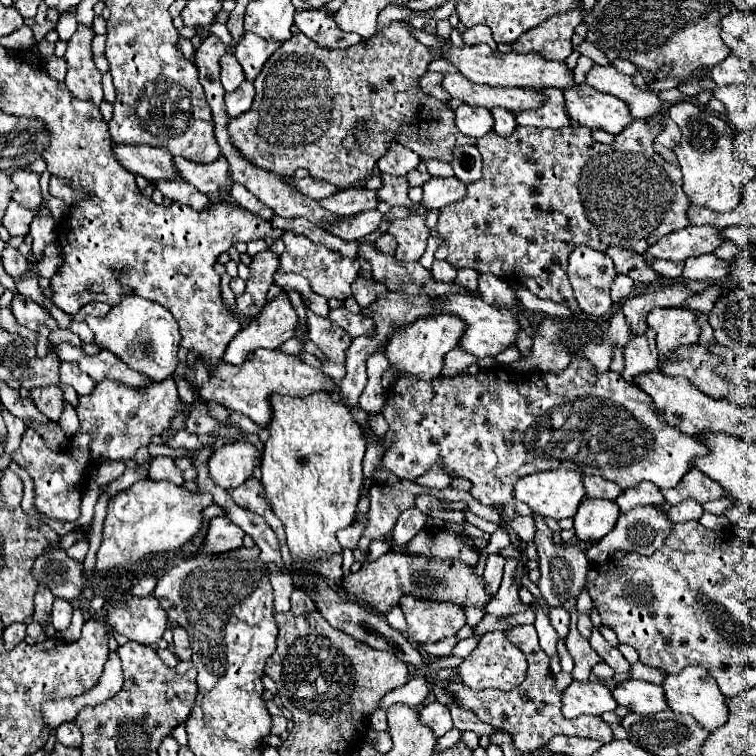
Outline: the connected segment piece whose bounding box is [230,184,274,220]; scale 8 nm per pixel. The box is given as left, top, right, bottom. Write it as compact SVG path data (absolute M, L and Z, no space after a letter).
M234 184L232 190L230 190L230 194L232 194L234 202L236 202L240 208L244 208L244 210L248 210L248 212L252 212L252 214L260 214L260 218L264 218L264 220L272 220L272 218L274 218L274 212L272 212L268 206L264 206L254 194L248 194L248 190L246 190L244 186Z

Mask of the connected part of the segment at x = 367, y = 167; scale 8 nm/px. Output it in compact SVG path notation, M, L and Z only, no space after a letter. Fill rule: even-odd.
M406 20L392 22L384 34L376 34L346 50L320 48L310 38L304 38L304 34L294 34L280 46L280 50L272 54L272 58L268 58L262 72L256 76L256 96L252 108L228 122L232 144L248 162L260 166L262 170L280 176L294 176L298 168L306 168L310 176L326 180L338 188L350 188L364 182L376 168L378 158L384 154L390 142L404 144L420 158L440 158L450 162L454 146L474 144L476 140L460 134L454 124L454 112L444 102L428 98L420 92L418 78L428 72L432 52L410 34L408 26L410 24ZM356 120L366 122L364 132L356 134ZM348 134L358 138L358 146L354 150L346 150L342 146L342 140Z

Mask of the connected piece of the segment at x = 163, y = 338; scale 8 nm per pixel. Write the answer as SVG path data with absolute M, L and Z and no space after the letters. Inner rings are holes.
M126 296L104 318L88 318L88 326L94 332L98 346L114 352L132 370L148 376L154 382L162 382L174 374L178 366L176 352L180 344L180 330L178 322L164 306L140 296Z

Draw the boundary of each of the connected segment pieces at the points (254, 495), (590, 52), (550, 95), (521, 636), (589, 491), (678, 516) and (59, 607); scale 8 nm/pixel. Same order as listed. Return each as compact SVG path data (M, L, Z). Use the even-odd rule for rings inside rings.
M250 478L248 482L244 482L244 486L238 486L238 490L228 490L228 494L232 496L232 500L240 508L246 508L250 512L260 514L270 524L270 528L278 536L280 544L286 544L282 522L276 518L276 514L272 514L272 506L268 506L268 500L264 500L264 486L260 480Z
M583 42L580 44L580 46L575 46L573 48L574 50L577 50L581 55L586 55L597 64L603 66L612 65L611 62L609 62L609 60L606 58L605 54L590 42L586 42L586 46Z
M540 90L548 102L540 110L522 110L516 114L518 126L536 126L536 128L564 128L570 124L570 118L564 110L562 90Z
M532 624L516 626L506 632L512 644L516 644L526 660L528 660L528 674L526 680L512 692L500 692L500 690L472 690L468 686L458 686L458 698L462 706L470 708L482 722L494 726L496 730L508 730L516 738L516 748L520 750L534 750L550 742L556 734L566 736L586 736L586 738L598 738L602 742L610 742L612 730L610 726L596 716L582 716L574 720L566 720L560 712L560 692L556 690L554 676L550 672L550 658L546 652L538 646L538 634Z
M584 476L584 488L588 498L604 498L604 500L614 500L622 492L620 486L600 476Z
M688 498L688 500L684 500L684 502L680 502L680 504L676 504L676 506L670 506L668 510L666 510L666 516L668 516L668 520L670 522L688 522L688 520L700 520L700 516L702 516L702 504L700 502L696 502L694 498Z
M56 598L54 604L52 604L52 612L50 612L50 618L52 618L52 626L62 632L68 628L70 624L70 618L72 618L72 604L68 600L62 600L62 598Z

